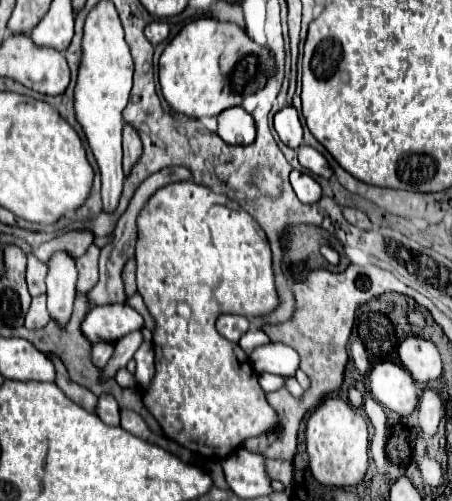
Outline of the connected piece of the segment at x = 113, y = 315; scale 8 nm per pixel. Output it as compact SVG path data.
M125 302L125 304L95 306L85 316L81 330L91 340L91 344L95 344L101 340L117 342L119 338L127 336L133 330L139 330L141 326L143 326L141 314Z

